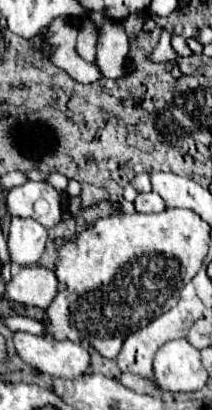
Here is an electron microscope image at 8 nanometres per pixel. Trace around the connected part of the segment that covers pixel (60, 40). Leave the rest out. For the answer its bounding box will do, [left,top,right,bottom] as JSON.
[45,16,101,84]

